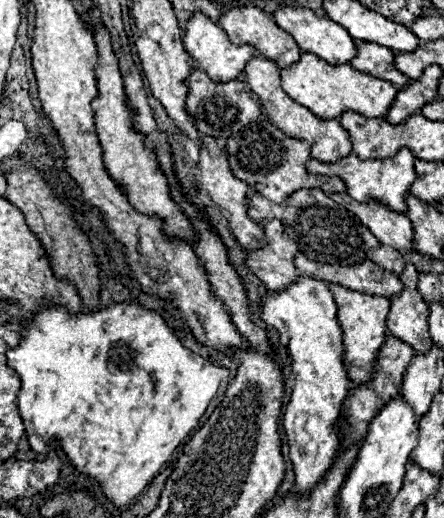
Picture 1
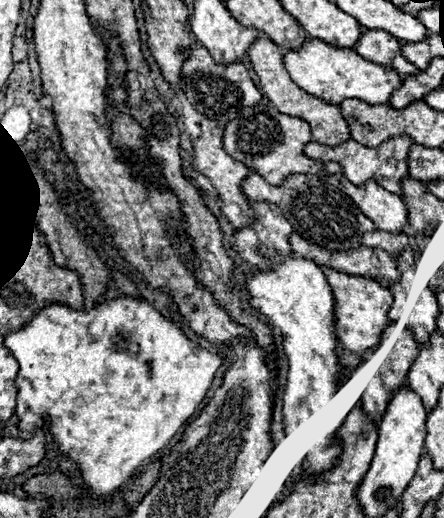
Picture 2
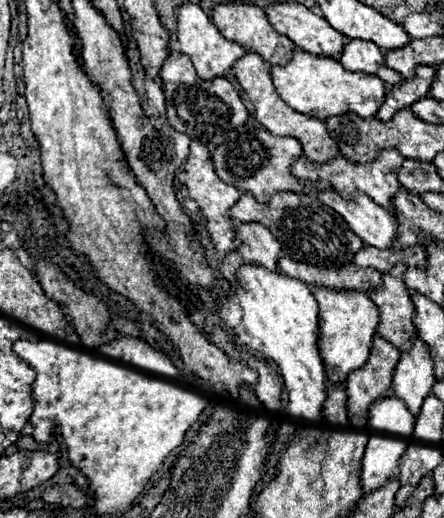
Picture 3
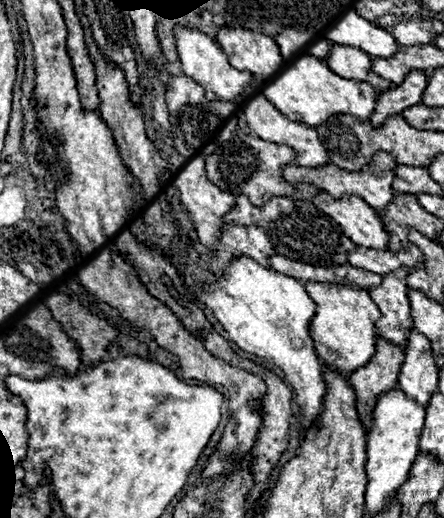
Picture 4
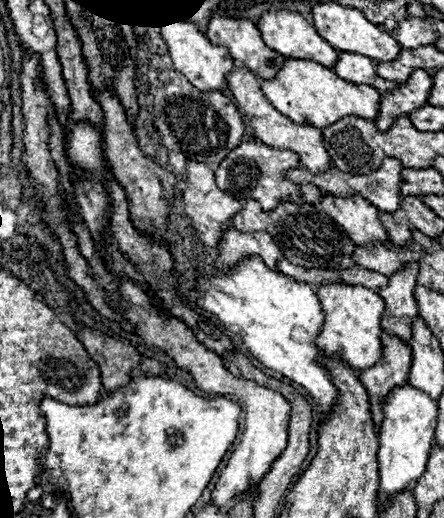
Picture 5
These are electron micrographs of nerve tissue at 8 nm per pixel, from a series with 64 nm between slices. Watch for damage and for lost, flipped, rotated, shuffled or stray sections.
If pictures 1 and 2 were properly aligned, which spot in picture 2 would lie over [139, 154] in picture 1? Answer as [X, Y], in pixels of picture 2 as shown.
[142, 136]

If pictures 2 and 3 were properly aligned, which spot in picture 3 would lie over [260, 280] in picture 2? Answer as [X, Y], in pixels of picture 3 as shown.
[257, 311]

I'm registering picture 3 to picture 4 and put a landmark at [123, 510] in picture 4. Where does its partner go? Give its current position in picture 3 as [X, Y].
[125, 465]

